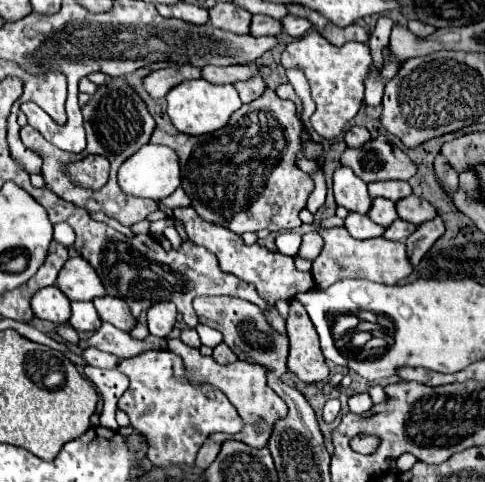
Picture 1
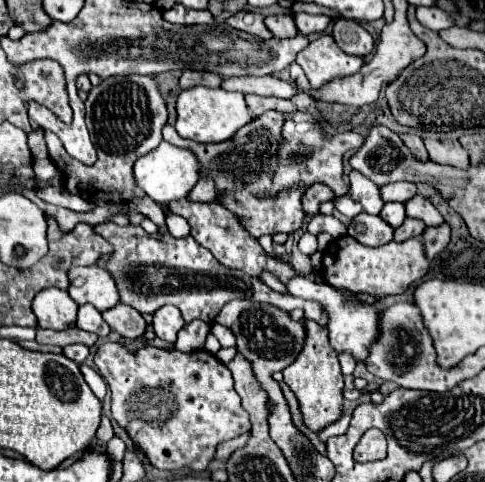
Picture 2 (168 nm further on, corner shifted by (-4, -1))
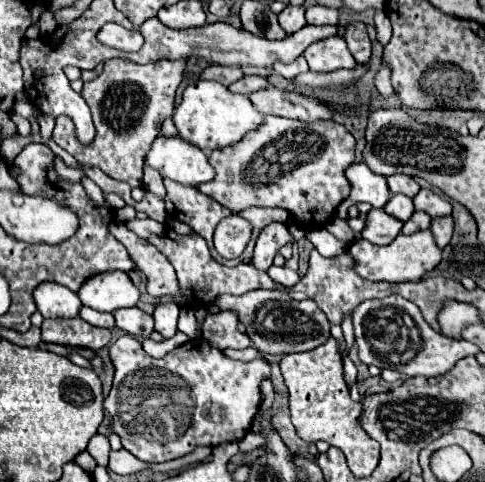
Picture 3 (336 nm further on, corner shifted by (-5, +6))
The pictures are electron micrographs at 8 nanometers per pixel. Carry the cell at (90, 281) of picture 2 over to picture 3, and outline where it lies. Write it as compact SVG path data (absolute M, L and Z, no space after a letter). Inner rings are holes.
M103 272L101 276L93 276L77 294L83 306L101 312L115 312L117 308L135 306L139 300L139 290L125 272Z

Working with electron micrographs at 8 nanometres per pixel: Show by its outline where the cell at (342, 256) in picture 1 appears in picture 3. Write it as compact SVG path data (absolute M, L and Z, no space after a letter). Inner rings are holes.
M431 230L415 232L413 236L399 234L389 246L375 246L367 240L359 240L349 246L349 254L355 258L357 274L371 282L417 282L441 262L441 248L435 244Z

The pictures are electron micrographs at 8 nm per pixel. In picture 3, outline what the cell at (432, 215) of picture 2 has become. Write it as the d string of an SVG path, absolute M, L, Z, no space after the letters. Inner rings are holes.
M419 190L419 194L413 198L415 202L415 210L423 210L427 212L431 218L437 218L437 216L447 216L451 214L451 202L439 198L437 194L433 194L431 190Z

